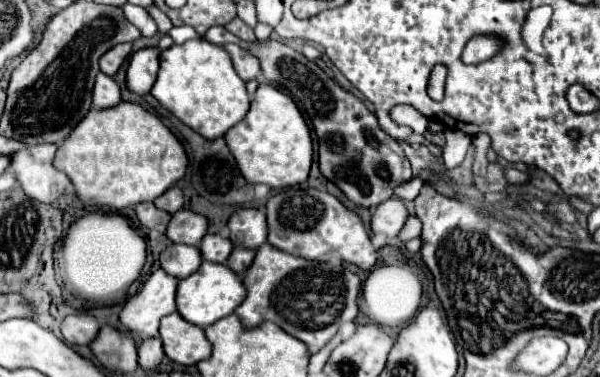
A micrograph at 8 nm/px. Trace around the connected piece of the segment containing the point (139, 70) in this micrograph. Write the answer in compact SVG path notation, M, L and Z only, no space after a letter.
M140 49L130 57L126 69L126 87L136 95L150 93L158 73L158 49Z

